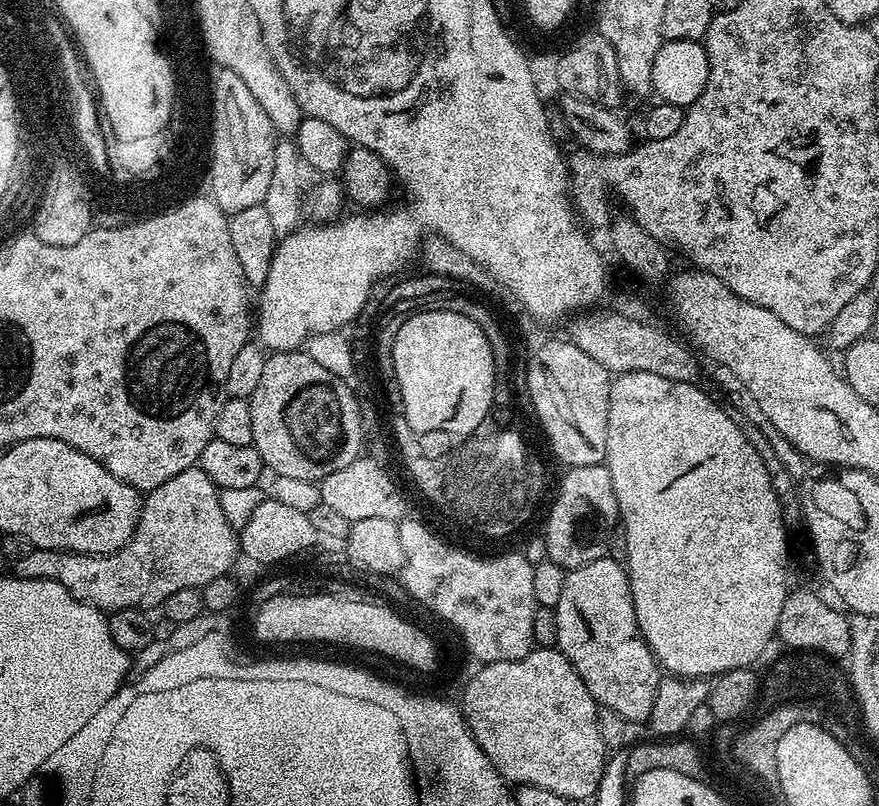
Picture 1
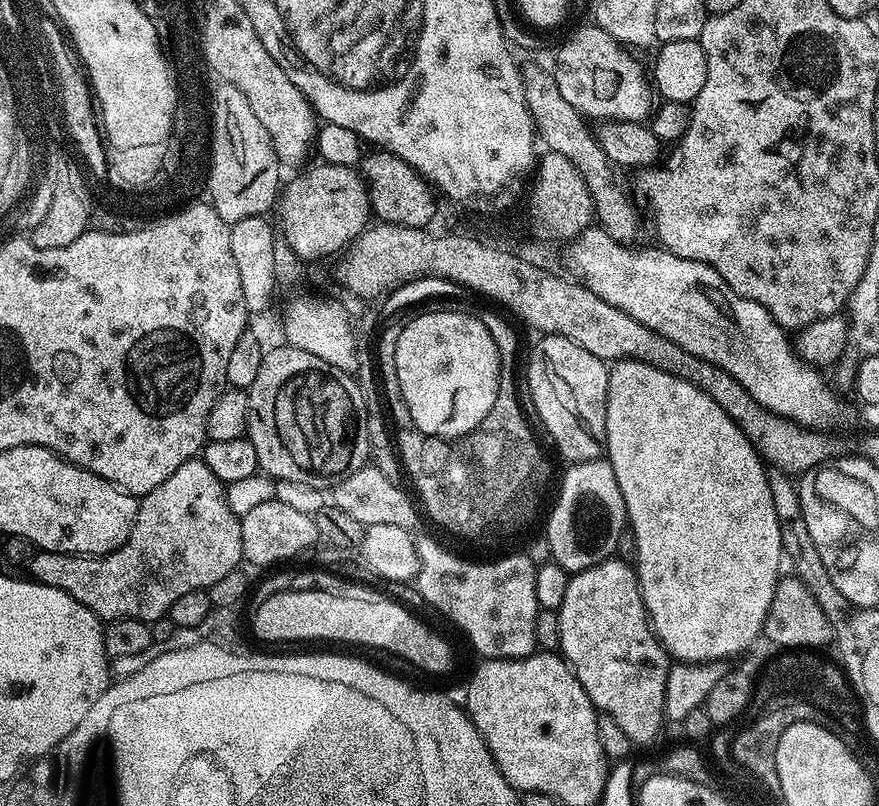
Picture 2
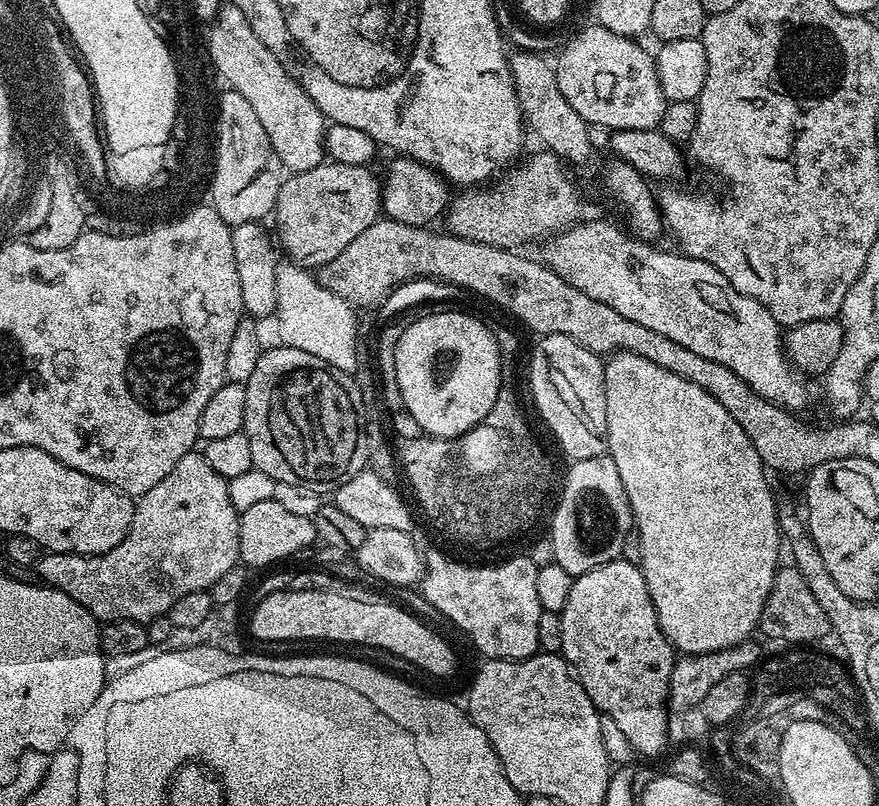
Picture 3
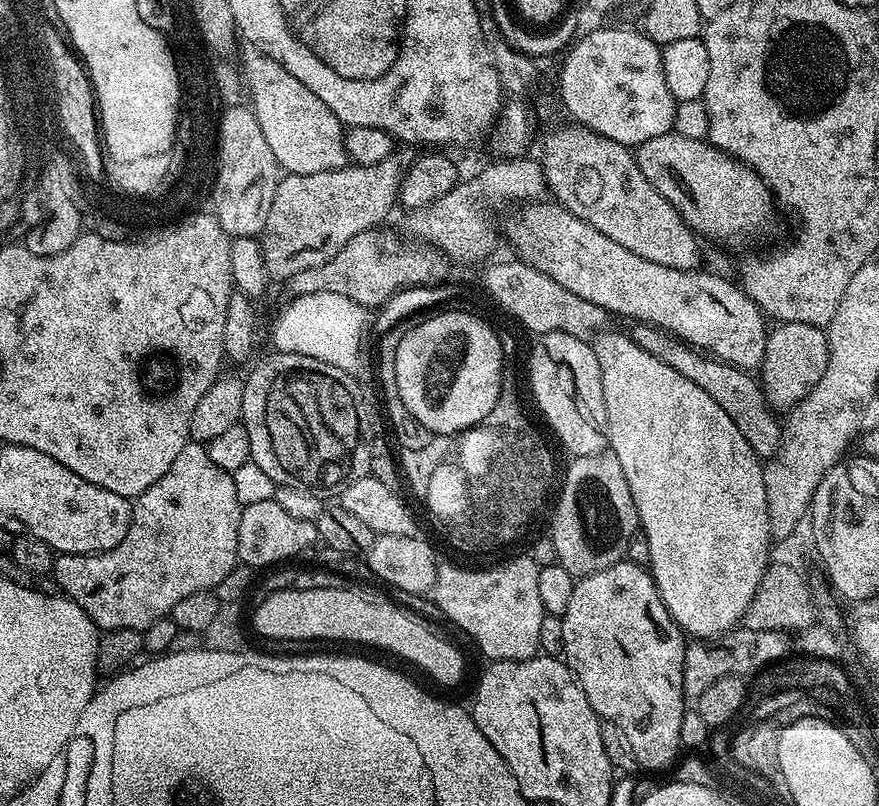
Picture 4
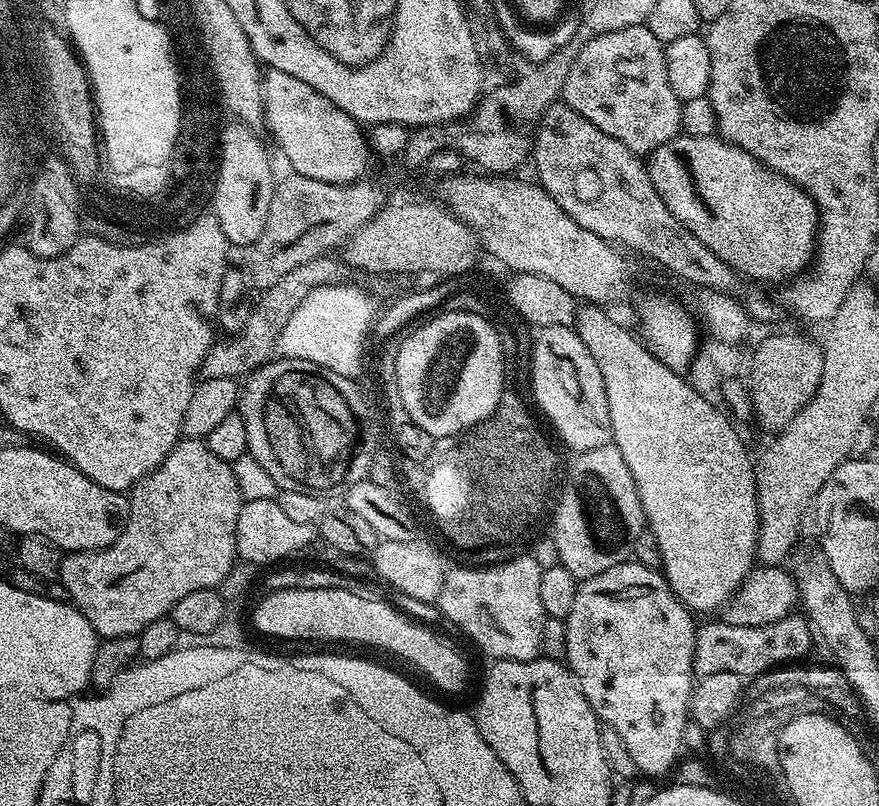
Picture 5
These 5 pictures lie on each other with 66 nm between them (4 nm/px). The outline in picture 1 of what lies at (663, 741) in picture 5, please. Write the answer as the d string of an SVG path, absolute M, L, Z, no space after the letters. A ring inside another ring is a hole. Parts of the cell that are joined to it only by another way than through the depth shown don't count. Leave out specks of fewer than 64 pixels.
M605 558L571 569L566 586L562 586L562 598L558 598L558 606L554 611L558 626L556 648L572 663L578 678L586 682L586 690L590 690L597 705L622 714L629 725L637 726L647 722L650 710L654 710L654 694L658 694L662 669L638 626L625 565L621 561Z

